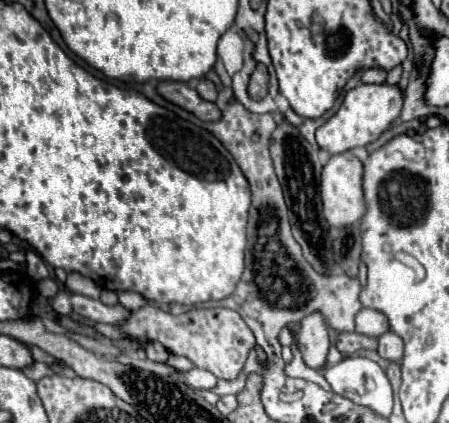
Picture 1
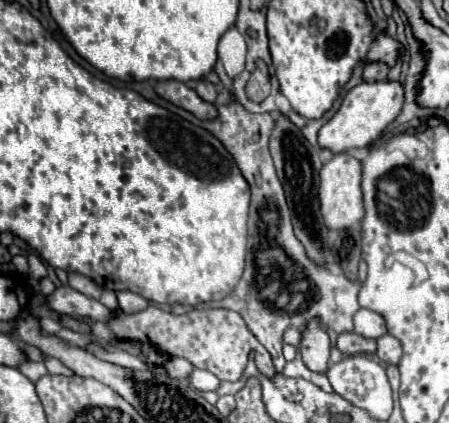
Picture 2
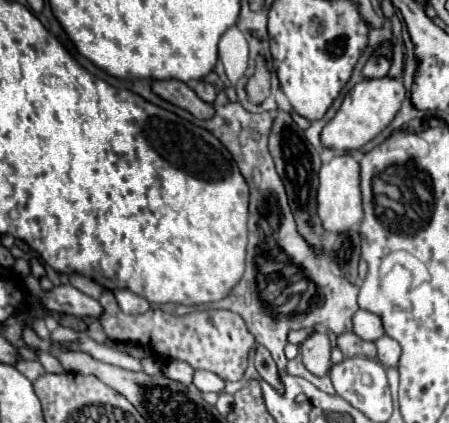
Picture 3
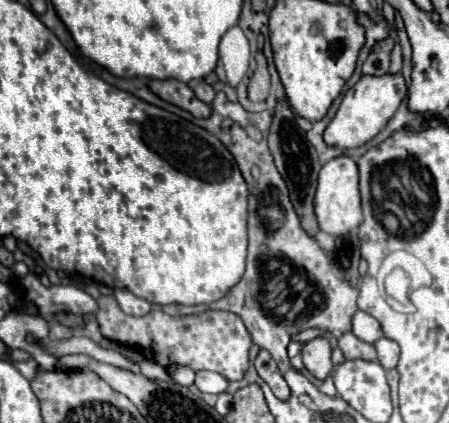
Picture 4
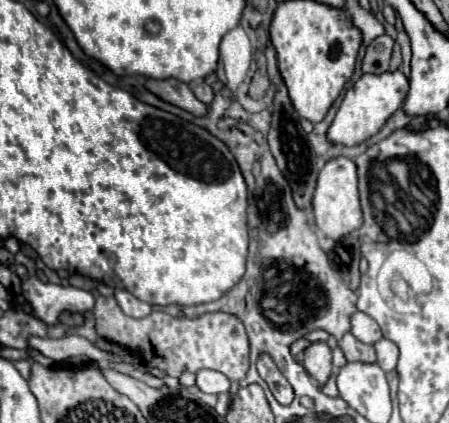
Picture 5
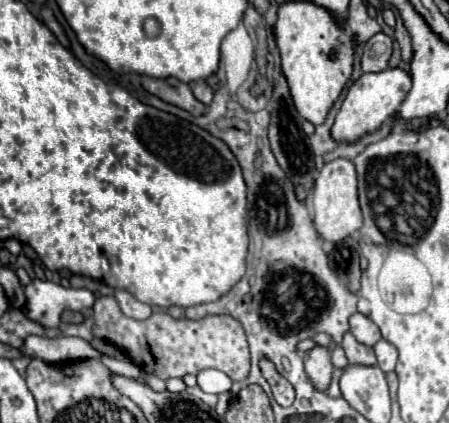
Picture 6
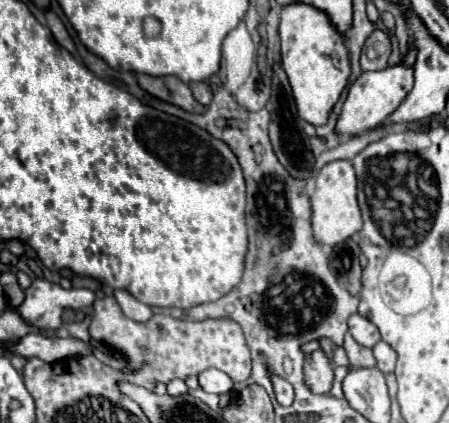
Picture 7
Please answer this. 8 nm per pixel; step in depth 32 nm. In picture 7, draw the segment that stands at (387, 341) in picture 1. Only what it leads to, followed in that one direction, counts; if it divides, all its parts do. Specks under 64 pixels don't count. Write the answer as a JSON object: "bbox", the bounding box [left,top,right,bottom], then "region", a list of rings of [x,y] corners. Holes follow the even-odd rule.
{"bbox":[372,342,396,374],"region":[[[378,342],[378,344],[372,348],[372,352],[374,352],[374,358],[376,358],[376,362],[378,362],[378,370],[380,370],[380,372],[388,374],[388,372],[394,370],[394,364],[396,364],[396,352],[394,352],[388,344]]]}

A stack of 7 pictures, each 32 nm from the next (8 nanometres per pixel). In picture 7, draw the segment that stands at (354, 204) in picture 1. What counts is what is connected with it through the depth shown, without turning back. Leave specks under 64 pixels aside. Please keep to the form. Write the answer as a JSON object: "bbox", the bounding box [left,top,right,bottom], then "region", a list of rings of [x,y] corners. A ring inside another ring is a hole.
{"bbox":[310,160,362,246],"region":[[[348,160],[330,162],[318,172],[316,188],[310,196],[310,212],[312,212],[314,240],[318,244],[328,246],[344,244],[352,234],[356,234],[362,228],[362,216],[356,202],[356,176]]]}

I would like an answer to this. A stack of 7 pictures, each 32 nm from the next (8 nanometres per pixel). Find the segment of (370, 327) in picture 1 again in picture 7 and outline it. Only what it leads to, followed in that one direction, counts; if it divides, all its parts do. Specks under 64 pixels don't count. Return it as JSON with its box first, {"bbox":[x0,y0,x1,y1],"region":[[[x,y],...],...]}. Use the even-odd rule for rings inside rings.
{"bbox":[348,314,380,348],"region":[[[360,314],[350,316],[350,320],[348,320],[348,328],[350,328],[350,334],[354,336],[354,340],[356,340],[360,346],[372,348],[372,346],[380,340],[380,332],[378,332],[378,328],[376,328],[370,320],[364,320]]]}

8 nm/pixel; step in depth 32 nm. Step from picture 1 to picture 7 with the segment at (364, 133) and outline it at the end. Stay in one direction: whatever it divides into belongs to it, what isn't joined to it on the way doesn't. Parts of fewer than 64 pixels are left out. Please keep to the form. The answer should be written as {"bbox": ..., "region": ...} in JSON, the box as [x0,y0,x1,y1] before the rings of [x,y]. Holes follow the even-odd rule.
{"bbox":[336,46,418,134],"region":[[[410,46],[402,64],[388,66],[388,68],[378,70],[378,72],[364,72],[356,78],[356,82],[348,90],[348,96],[346,96],[344,106],[342,106],[342,114],[340,114],[338,124],[336,124],[338,134],[344,134],[344,132],[358,134],[364,130],[374,130],[388,118],[388,114],[392,114],[402,104],[404,96],[408,96],[408,92],[412,90],[412,84],[414,84],[412,64],[416,62],[416,52],[418,50],[414,46]]]}

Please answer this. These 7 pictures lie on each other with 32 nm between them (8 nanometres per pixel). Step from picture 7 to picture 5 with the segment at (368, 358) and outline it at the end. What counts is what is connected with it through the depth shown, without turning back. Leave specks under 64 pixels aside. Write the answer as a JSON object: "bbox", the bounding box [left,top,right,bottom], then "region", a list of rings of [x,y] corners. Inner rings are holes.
{"bbox":[340,332,376,364],"region":[[[346,332],[344,338],[340,340],[340,348],[342,348],[348,362],[364,362],[364,364],[374,364],[376,362],[374,346],[358,342],[350,332]]]}

